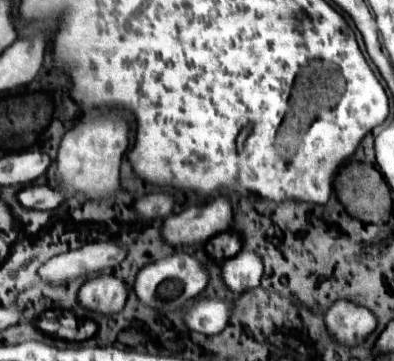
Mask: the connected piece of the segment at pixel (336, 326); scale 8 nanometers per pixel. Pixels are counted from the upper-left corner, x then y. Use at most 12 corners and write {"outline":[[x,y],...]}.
{"outline":[[342,299],[326,311],[340,345],[360,345],[376,329],[370,309]]}

